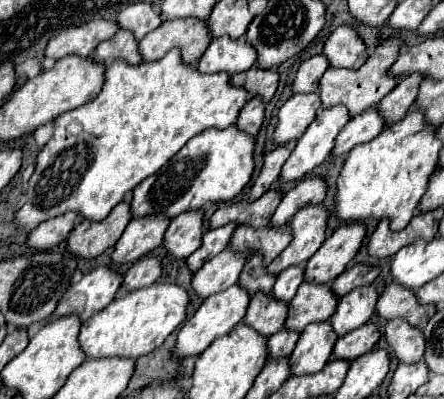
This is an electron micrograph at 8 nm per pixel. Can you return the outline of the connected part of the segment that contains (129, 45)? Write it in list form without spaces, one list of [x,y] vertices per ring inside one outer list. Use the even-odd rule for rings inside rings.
[[[118,31],[112,39],[102,41],[92,55],[92,61],[102,65],[114,59],[124,59],[130,65],[138,65],[142,61],[138,53],[138,43],[134,41],[134,35],[130,31]]]

